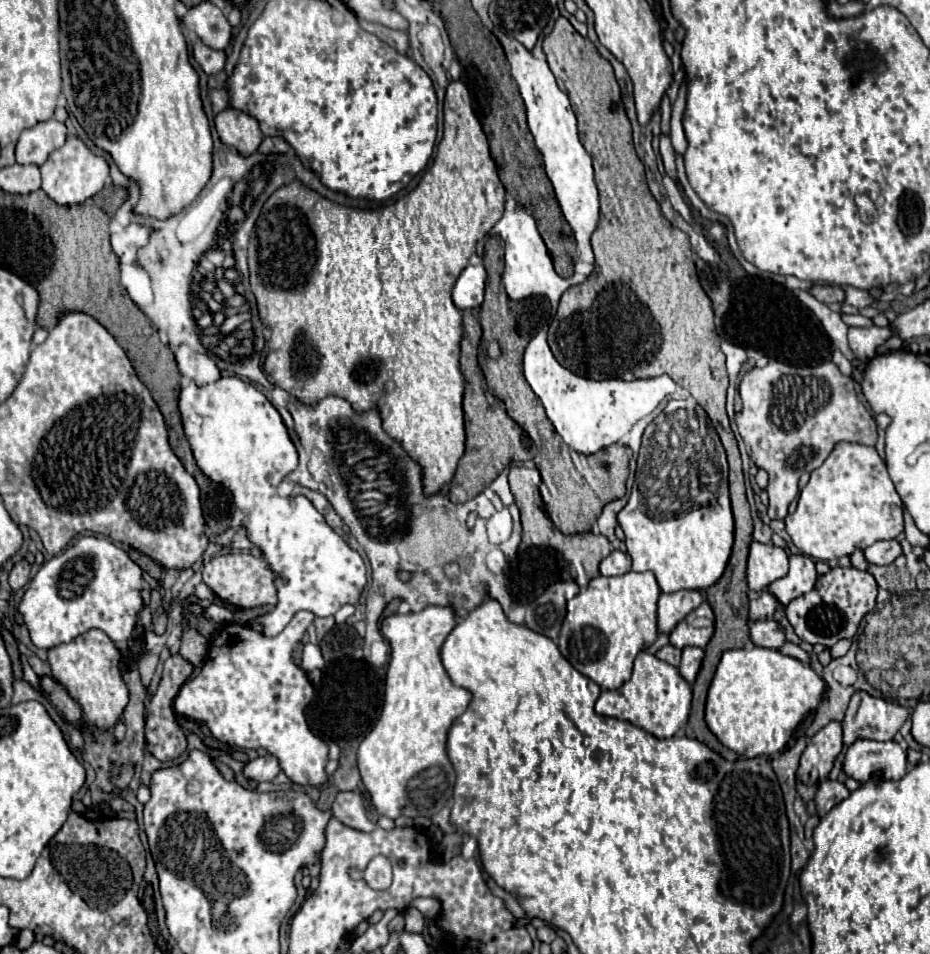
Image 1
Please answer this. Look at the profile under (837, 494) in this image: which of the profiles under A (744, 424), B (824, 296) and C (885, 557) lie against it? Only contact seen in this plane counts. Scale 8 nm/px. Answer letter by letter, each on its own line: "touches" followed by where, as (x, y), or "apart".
A: touches (835, 446)
B: apart
C: touches (878, 541)

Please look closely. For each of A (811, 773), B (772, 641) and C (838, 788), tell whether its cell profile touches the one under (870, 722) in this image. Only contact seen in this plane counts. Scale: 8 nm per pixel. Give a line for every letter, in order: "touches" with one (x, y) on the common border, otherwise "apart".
A: touches (842, 734)
B: apart
C: apart

